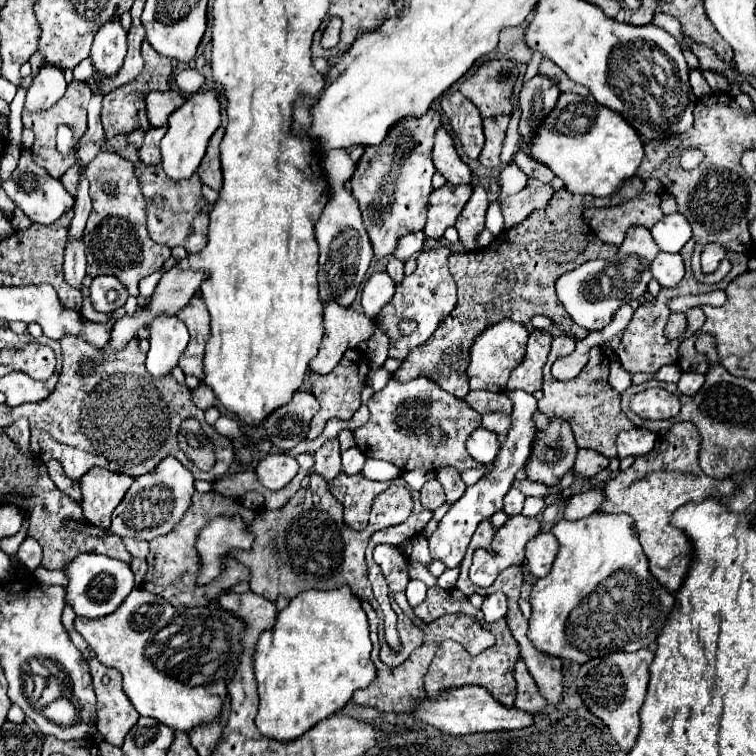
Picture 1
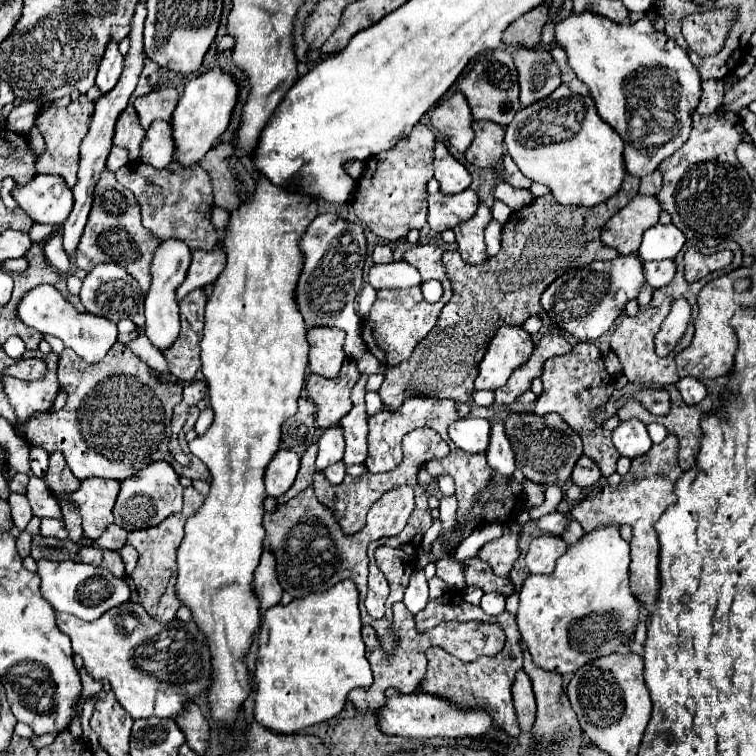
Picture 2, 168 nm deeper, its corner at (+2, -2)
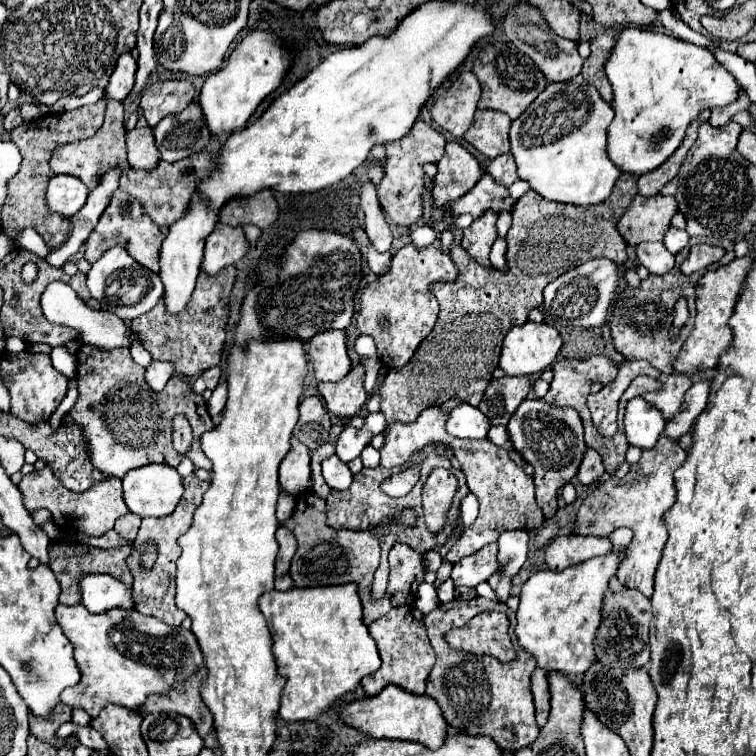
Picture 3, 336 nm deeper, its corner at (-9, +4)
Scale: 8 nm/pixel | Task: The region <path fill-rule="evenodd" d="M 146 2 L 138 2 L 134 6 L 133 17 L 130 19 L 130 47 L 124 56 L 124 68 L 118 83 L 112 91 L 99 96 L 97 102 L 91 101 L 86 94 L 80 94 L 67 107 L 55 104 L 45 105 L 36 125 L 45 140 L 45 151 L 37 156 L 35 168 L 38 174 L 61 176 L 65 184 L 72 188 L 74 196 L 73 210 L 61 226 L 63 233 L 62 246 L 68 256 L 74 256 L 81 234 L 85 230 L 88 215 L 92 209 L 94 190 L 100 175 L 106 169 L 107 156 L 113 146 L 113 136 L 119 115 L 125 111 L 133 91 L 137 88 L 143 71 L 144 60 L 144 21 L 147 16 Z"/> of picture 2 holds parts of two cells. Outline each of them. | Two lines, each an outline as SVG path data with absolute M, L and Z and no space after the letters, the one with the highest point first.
M138 2L134 6L133 17L130 19L130 33L129 41L130 47L127 54L124 56L124 68L119 76L118 83L115 84L112 91L106 93L106 95L99 96L97 102L95 102L95 110L91 118L91 124L89 131L81 142L80 145L80 158L78 162L78 174L75 186L72 187L74 196L73 210L65 223L61 226L63 233L62 246L68 256L74 256L76 253L77 245L81 234L85 230L86 223L88 221L88 215L92 209L92 203L94 200L94 190L99 182L100 175L104 169L106 169L107 156L113 146L113 136L115 133L115 126L119 115L125 111L125 108L130 101L133 91L137 88L139 78L143 71L144 60L146 55L144 53L144 21L147 16L146 2Z
M80 94L67 107L57 107L53 103L45 106L46 109L42 110L40 116L36 119L36 125L45 140L45 151L43 150L41 155L37 156L35 168L38 174L61 176L65 184L72 188L78 180L80 145L89 131L95 102L87 98L86 94Z

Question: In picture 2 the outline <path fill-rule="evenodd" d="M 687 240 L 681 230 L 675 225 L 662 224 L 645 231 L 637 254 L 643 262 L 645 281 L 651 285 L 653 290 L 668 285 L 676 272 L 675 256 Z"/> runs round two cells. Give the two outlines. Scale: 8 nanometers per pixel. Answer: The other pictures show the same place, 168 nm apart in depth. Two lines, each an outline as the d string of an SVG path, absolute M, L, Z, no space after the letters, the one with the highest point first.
M660 222L645 231L637 254L644 262L675 260L685 244L687 240L681 230Z
M674 260L647 261L643 262L645 281L651 285L653 290L668 285L676 272Z

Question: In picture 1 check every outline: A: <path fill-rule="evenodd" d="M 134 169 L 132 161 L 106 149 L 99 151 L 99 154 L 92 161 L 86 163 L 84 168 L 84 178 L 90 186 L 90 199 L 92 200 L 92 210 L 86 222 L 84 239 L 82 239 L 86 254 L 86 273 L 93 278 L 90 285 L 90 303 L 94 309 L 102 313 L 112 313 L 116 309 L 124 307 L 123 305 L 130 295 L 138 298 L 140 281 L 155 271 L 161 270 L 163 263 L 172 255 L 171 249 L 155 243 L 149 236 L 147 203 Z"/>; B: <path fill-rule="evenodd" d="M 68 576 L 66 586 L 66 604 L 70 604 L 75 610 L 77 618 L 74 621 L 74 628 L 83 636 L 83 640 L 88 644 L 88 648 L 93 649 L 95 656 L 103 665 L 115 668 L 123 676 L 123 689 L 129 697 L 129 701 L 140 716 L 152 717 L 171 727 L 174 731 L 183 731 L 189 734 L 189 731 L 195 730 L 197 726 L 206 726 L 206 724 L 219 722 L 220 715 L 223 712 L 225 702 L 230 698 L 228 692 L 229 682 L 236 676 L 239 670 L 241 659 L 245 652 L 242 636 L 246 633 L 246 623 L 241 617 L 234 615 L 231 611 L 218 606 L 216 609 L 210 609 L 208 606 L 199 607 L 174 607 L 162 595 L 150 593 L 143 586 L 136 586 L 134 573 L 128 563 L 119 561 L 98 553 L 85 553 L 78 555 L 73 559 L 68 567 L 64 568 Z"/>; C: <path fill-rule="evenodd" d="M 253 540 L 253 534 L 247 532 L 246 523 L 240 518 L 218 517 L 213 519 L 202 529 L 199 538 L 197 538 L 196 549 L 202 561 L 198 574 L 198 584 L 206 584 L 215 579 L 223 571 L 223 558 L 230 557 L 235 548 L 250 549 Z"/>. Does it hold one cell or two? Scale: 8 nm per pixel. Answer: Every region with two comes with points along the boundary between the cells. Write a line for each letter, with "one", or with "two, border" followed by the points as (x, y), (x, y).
A: two, border (93, 278), (99, 274), (111, 274), (129, 295)
B: two, border (136, 586), (111, 614), (96, 618), (77, 616)
C: one

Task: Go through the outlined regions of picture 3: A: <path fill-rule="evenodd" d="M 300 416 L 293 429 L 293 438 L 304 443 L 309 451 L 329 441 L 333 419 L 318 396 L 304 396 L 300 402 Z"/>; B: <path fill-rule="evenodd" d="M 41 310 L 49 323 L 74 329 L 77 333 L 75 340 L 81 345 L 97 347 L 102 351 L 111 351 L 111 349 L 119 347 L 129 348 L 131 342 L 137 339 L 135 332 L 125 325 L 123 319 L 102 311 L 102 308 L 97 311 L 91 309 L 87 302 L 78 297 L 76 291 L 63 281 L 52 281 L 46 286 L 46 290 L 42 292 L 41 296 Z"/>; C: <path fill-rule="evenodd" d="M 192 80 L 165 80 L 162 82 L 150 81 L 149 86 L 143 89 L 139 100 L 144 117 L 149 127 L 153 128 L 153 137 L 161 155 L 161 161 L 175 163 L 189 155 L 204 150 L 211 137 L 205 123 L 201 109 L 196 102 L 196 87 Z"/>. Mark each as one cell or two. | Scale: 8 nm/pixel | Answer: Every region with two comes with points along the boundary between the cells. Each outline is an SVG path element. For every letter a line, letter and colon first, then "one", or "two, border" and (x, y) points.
A: one
B: one
C: two, border (195, 101), (191, 101), (174, 114), (164, 116), (152, 127)

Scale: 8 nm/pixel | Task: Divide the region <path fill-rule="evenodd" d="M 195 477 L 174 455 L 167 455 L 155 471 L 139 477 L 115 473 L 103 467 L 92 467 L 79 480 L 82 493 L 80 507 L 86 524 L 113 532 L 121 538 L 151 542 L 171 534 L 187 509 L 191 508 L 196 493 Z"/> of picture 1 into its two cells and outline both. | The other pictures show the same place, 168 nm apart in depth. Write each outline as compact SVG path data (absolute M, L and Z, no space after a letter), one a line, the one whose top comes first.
M167 455L159 462L158 467L155 467L155 471L134 478L134 483L125 493L123 500L113 510L111 528L107 531L121 538L132 538L145 542L171 534L187 509L191 508L192 497L196 493L195 485L193 485L195 480L191 471L181 461L177 460L174 455Z
M92 467L79 482L82 493L80 507L86 524L109 530L113 510L134 483L134 477L111 472L103 467Z

